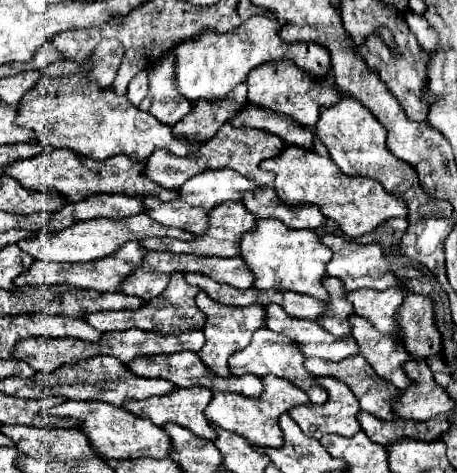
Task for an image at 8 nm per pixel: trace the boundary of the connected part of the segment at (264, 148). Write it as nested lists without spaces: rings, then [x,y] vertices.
[[[226,122],[212,140],[204,142],[194,154],[190,154],[186,158],[178,158],[178,156],[170,154],[168,150],[154,152],[146,162],[144,176],[148,176],[150,180],[154,180],[156,184],[160,184],[166,190],[178,190],[178,186],[182,186],[188,178],[192,178],[200,172],[206,172],[206,170],[216,170],[216,168],[232,168],[232,170],[240,172],[242,176],[250,176],[252,170],[260,162],[278,156],[282,150],[284,150],[284,140],[278,138],[276,134],[270,134],[270,132],[258,130],[258,128],[250,128],[250,126],[234,128]]]

